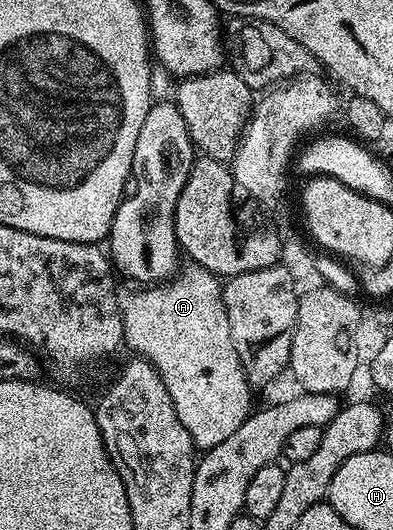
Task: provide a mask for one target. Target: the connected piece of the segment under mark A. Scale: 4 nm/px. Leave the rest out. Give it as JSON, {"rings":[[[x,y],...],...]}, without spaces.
{"rings":[[[189,264],[186,267],[185,271],[182,269],[172,280],[166,281],[156,288],[137,288],[134,294],[122,293],[120,295],[121,319],[123,320],[123,332],[125,333],[123,342],[126,347],[129,345],[133,349],[132,353],[134,355],[145,358],[157,369],[163,384],[167,384],[167,396],[171,396],[171,404],[175,404],[175,412],[179,416],[183,428],[187,428],[194,447],[208,448],[215,444],[223,444],[223,440],[227,440],[227,436],[231,436],[231,432],[235,432],[235,428],[239,428],[239,424],[243,424],[243,420],[249,417],[251,413],[251,405],[249,406],[251,387],[248,376],[243,372],[239,352],[235,352],[235,344],[231,340],[231,324],[227,324],[227,308],[223,304],[222,279],[218,278],[216,274],[212,274],[210,270],[205,270],[196,264]]]}

